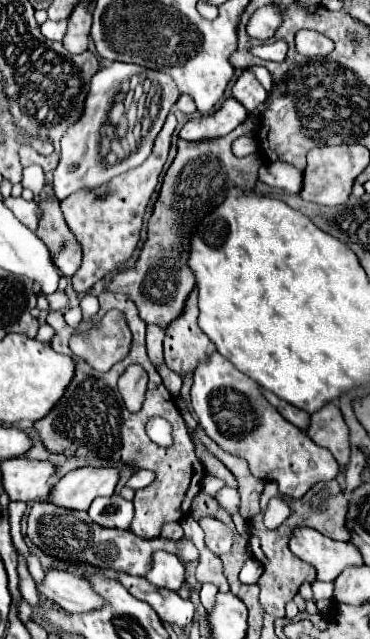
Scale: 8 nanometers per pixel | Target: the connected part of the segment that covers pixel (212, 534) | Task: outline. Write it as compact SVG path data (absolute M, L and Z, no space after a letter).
M203 517L199 521L199 525L205 531L205 545L215 553L215 555L223 555L231 549L233 543L233 533L227 525L223 525L219 519L213 517Z

